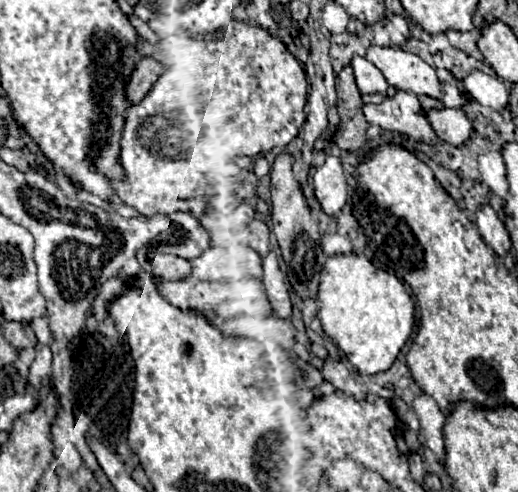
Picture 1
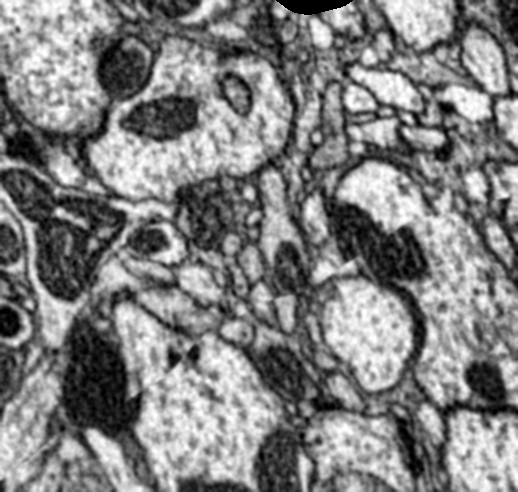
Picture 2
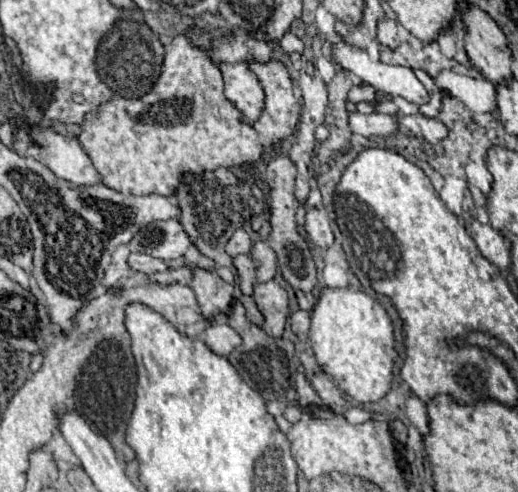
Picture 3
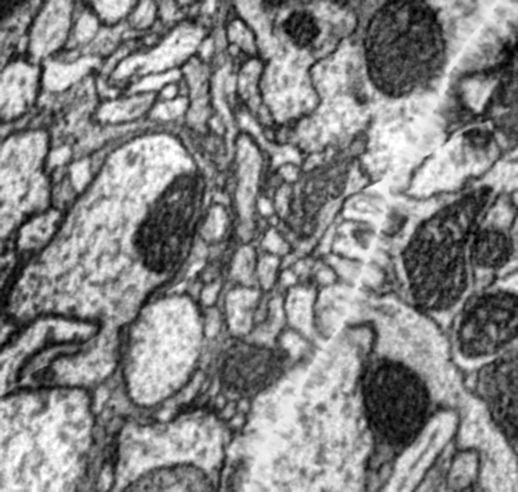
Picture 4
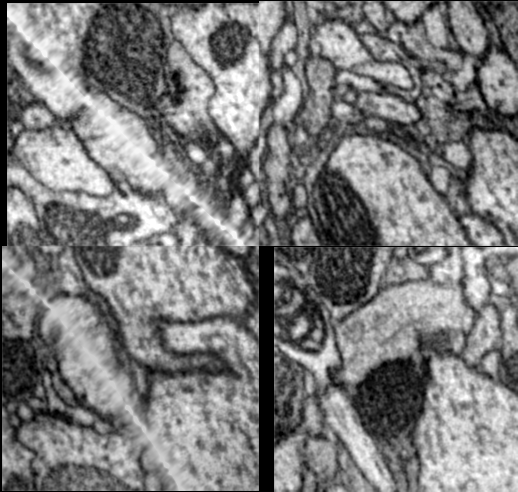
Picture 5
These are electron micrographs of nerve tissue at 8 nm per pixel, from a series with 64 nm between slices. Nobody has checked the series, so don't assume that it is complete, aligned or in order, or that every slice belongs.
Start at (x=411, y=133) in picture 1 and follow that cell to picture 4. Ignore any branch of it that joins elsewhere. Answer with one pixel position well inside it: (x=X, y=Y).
(x=167, y=112)

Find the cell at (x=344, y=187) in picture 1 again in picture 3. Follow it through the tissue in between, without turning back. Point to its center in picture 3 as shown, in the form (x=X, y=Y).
(x=319, y=225)

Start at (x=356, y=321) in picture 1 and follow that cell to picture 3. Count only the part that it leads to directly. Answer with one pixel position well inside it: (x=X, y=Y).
(x=351, y=335)

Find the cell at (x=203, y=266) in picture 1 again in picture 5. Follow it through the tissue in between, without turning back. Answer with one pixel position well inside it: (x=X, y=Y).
(x=486, y=335)

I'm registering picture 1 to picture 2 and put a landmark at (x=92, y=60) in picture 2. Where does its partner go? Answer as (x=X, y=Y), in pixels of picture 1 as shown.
(x=99, y=73)

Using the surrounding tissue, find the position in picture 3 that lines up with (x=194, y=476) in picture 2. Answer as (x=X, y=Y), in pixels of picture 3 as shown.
(x=185, y=480)

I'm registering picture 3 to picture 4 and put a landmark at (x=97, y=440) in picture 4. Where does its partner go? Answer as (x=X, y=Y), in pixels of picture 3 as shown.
(x=414, y=441)

